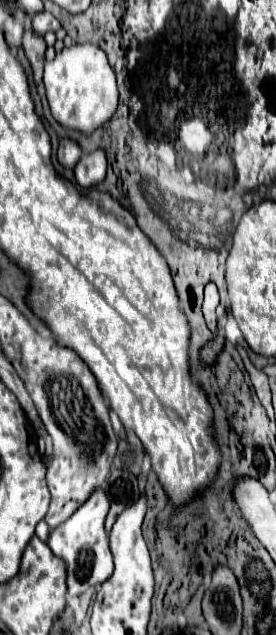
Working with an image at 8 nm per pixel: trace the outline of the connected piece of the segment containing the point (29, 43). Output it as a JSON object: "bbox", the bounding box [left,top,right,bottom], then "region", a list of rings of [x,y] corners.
{"bbox":[23,18,45,84],"region":[[[27,18],[27,30],[25,30],[25,36],[23,36],[23,50],[25,50],[25,56],[31,64],[31,70],[33,70],[33,80],[35,84],[41,82],[43,78],[43,62],[45,62],[45,42],[41,36],[35,36],[31,32],[31,18]]]}

